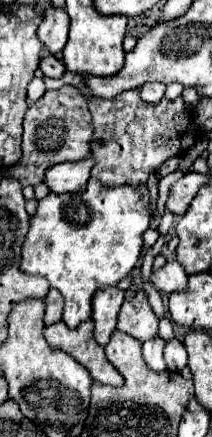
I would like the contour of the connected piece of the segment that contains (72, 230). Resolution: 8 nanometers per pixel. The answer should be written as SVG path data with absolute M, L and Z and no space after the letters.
M89 180L87 190L81 194L49 194L43 200L39 200L35 216L29 220L29 232L25 236L23 248L21 248L21 272L37 274L49 280L51 288L59 290L65 308L63 308L63 322L69 328L75 328L77 324L91 320L91 298L101 286L117 286L121 278L125 278L135 264L139 262L143 240L141 234L149 228L151 220L151 208L149 208L149 196L147 186L141 188L103 188L99 180Z

